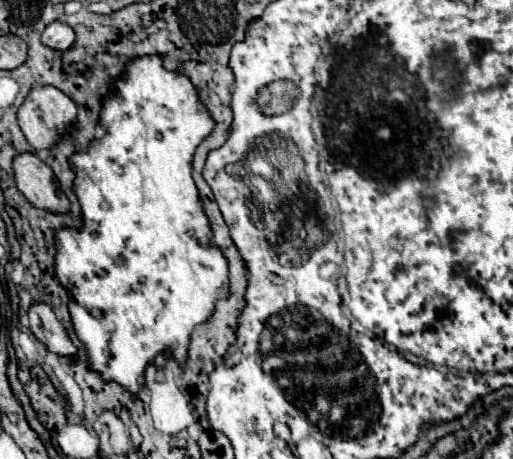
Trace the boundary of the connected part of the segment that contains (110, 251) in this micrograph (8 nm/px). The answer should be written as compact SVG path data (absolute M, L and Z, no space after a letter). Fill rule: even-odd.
M139 57L139 59L131 61L131 65L127 65L125 77L115 83L115 93L111 93L111 97L107 97L107 101L103 101L101 125L105 127L105 135L101 139L95 139L85 153L71 157L71 165L73 165L73 171L77 175L75 177L75 193L81 201L83 231L81 233L73 231L73 229L57 231L55 275L59 277L61 285L69 293L73 293L69 309L71 309L77 337L83 341L83 345L89 353L91 369L99 371L103 375L103 379L117 381L125 389L131 389L131 393L137 393L139 391L139 379L143 377L147 363L153 361L159 353L171 351L173 357L181 365L185 365L189 335L191 335L193 327L197 323L207 321L207 317L211 315L211 309L215 307L215 301L219 297L227 297L227 261L225 261L223 253L219 253L219 249L215 249L207 243L211 227L209 227L209 221L203 213L203 205L199 201L199 193L197 193L197 187L195 187L193 177L191 177L191 157L193 157L197 145L203 141L203 137L207 137L207 133L211 133L215 123L211 121L211 117L207 117L205 109L199 109L199 99L197 99L195 87L191 85L191 81L187 81L187 77L167 71L161 65L161 57Z

